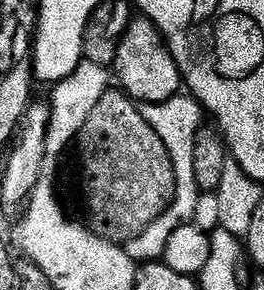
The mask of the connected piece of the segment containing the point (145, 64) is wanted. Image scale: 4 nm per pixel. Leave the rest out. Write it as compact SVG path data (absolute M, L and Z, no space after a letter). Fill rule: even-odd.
M144 16L130 17L127 32L123 32L119 52L115 56L112 69L115 71L115 78L119 83L120 89L128 94L134 102L138 104L148 104L151 102L166 102L178 97L183 90L183 79L175 60L171 56L169 47L165 45L165 37L159 32L159 28L153 21Z

